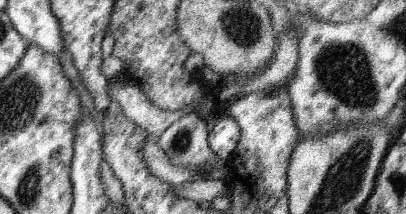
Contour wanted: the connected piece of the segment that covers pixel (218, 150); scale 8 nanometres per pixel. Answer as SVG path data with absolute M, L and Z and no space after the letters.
M231 116L218 118L208 131L207 141L211 151L228 160L239 139L237 122Z

